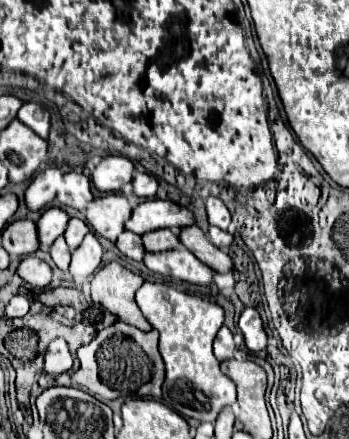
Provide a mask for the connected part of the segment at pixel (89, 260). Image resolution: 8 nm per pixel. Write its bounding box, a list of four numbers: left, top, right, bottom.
[70,234,102,280]

